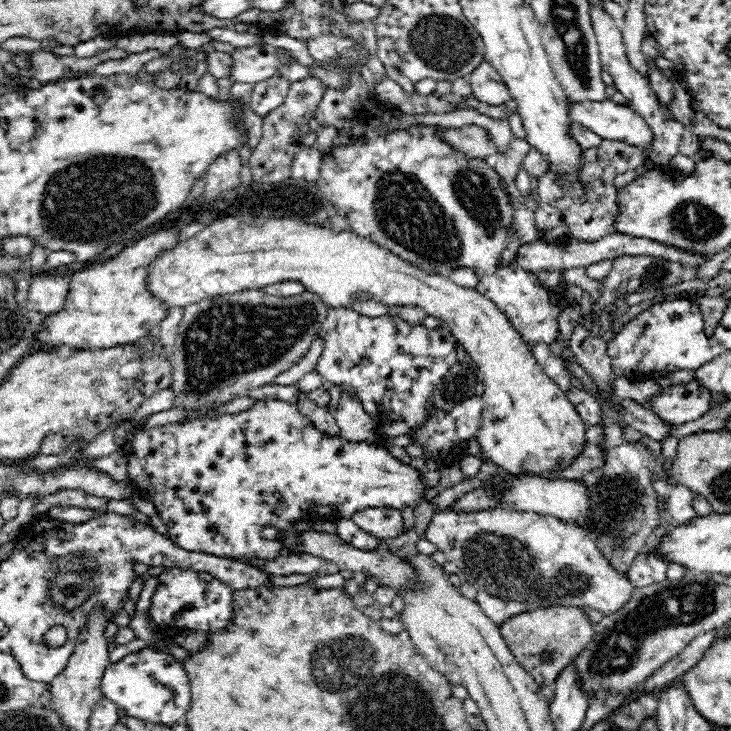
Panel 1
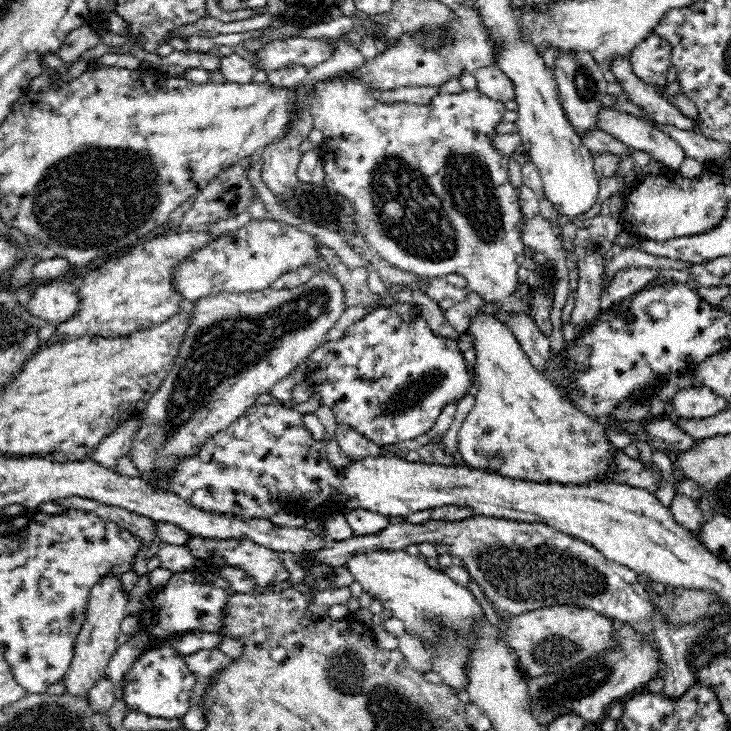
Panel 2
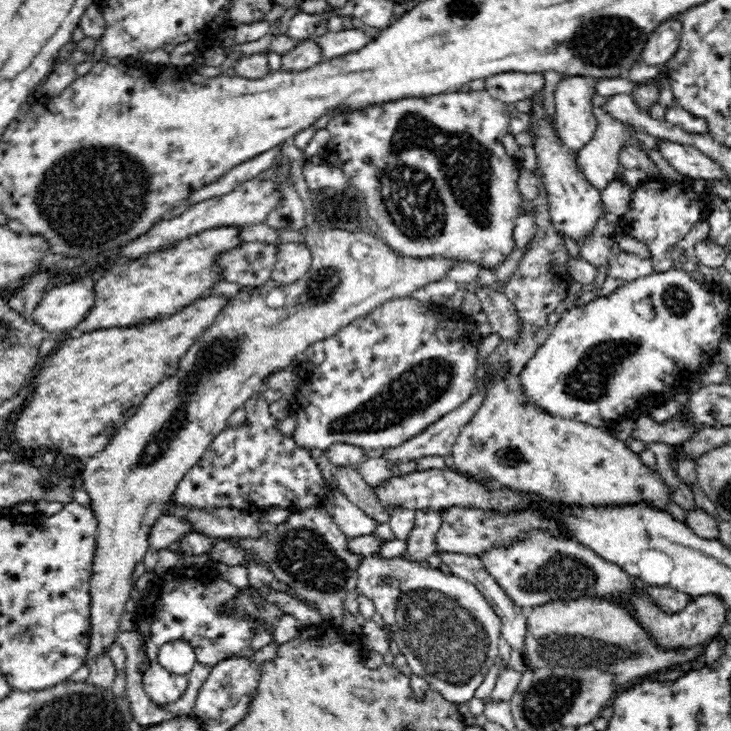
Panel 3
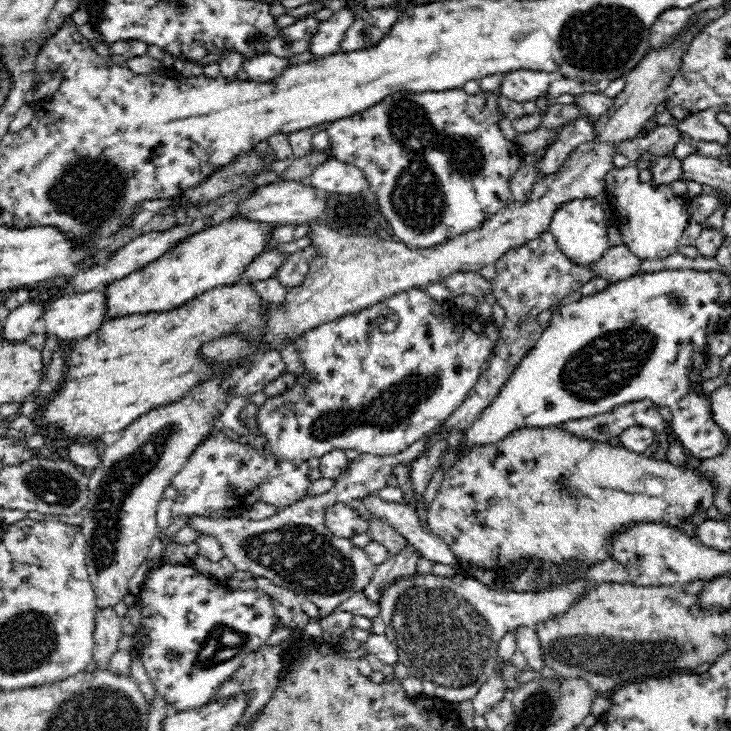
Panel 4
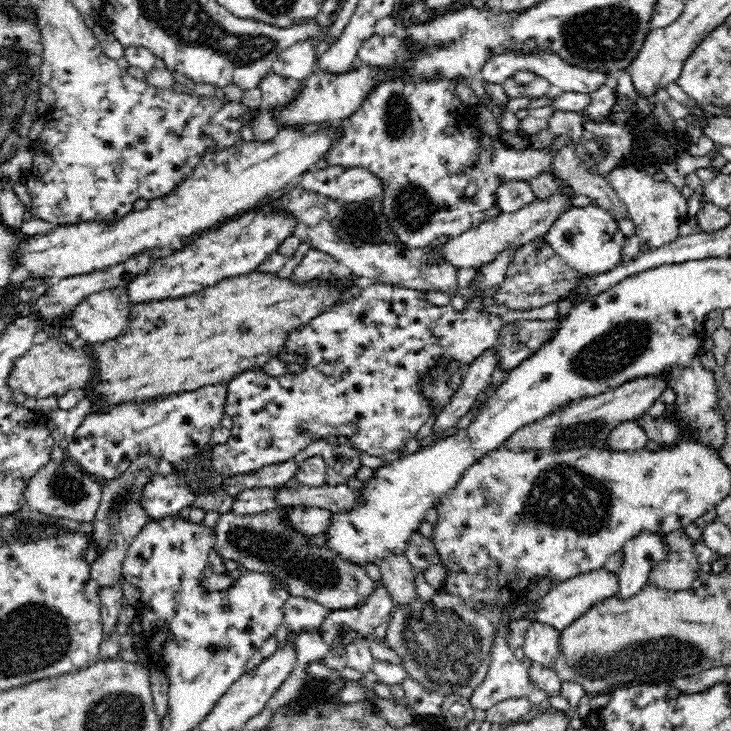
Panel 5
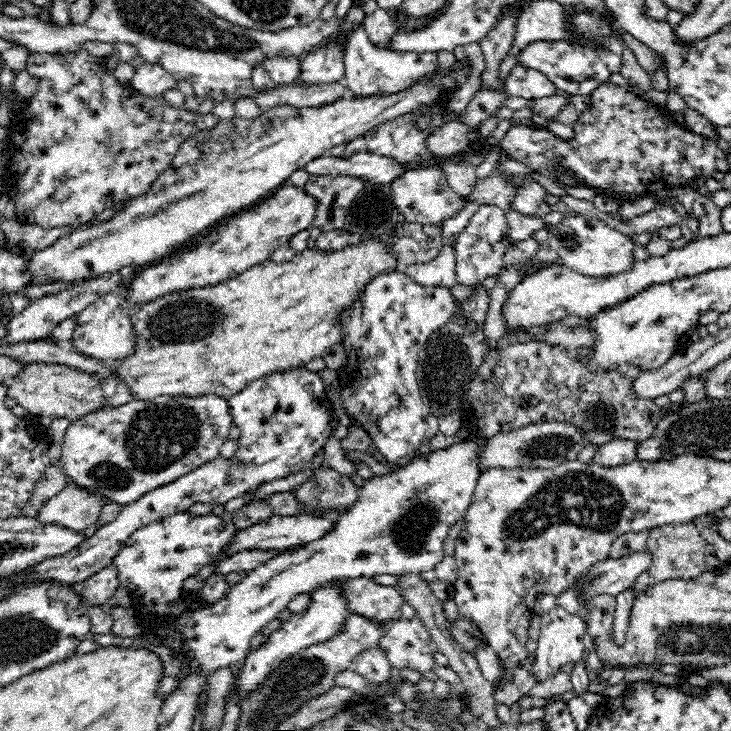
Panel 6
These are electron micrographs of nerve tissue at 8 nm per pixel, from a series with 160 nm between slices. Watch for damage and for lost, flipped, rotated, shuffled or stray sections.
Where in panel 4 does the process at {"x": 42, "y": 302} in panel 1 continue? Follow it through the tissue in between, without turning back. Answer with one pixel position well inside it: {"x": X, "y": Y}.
{"x": 73, "y": 316}

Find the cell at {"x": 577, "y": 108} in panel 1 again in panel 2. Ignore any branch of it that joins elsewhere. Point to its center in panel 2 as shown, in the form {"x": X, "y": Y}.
{"x": 639, "y": 136}

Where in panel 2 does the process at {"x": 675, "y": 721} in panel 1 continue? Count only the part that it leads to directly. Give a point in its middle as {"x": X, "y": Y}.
{"x": 521, "y": 567}

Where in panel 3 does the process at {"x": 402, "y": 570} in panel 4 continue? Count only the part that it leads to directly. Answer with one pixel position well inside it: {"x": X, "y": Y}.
{"x": 422, "y": 544}

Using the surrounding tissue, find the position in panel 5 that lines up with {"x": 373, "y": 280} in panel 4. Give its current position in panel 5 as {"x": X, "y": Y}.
{"x": 363, "y": 287}

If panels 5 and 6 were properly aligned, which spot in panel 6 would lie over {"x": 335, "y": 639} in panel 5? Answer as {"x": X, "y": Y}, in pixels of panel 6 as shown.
{"x": 346, "y": 633}

